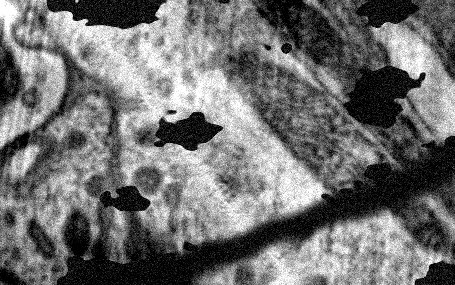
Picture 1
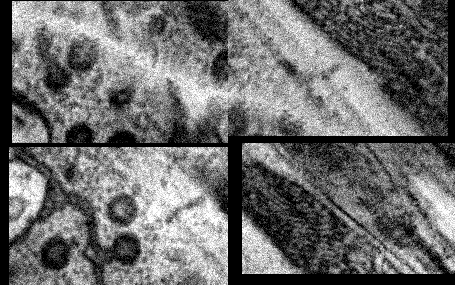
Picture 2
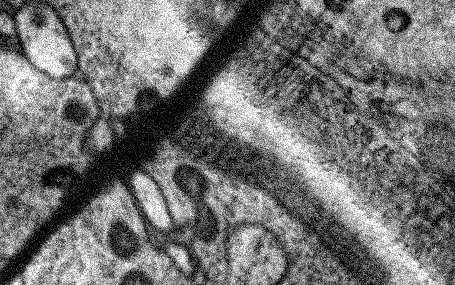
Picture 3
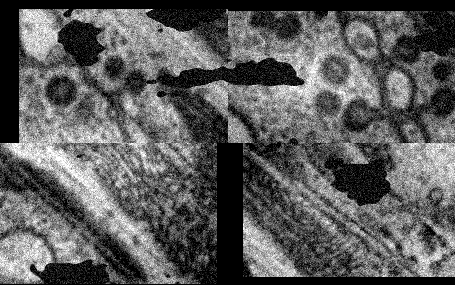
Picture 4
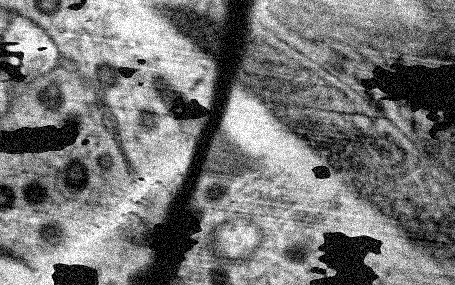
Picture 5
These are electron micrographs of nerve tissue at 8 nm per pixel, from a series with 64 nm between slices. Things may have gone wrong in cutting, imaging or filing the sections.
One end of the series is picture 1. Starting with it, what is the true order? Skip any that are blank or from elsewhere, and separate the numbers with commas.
1, 2, 5, 4, 3

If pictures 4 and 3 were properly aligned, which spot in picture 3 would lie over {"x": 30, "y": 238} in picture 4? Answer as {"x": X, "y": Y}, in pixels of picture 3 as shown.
{"x": 262, "y": 236}

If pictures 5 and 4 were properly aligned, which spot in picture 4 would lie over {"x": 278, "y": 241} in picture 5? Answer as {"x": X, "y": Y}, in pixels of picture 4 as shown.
{"x": 68, "y": 258}

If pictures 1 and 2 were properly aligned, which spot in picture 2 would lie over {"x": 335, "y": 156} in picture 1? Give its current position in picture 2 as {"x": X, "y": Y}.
{"x": 332, "y": 258}

